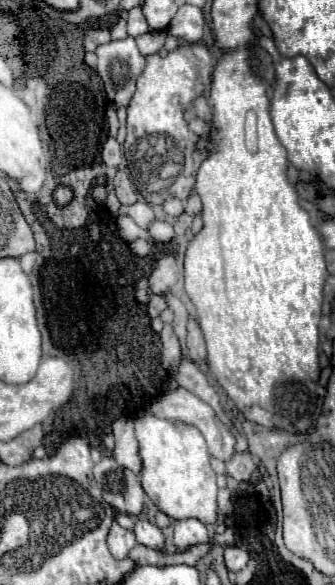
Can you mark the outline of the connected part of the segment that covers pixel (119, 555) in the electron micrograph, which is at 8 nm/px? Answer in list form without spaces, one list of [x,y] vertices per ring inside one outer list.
[[[113,522],[113,526],[111,526],[111,530],[109,530],[109,540],[107,540],[107,542],[109,542],[111,554],[113,554],[117,560],[127,558],[129,550],[137,544],[135,534],[129,532],[129,530],[125,530],[125,528],[121,528],[117,522]]]

